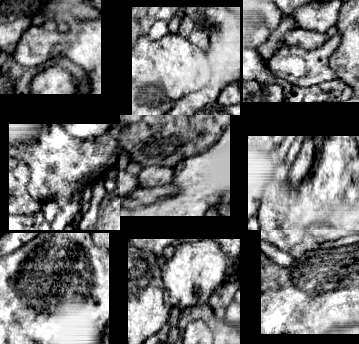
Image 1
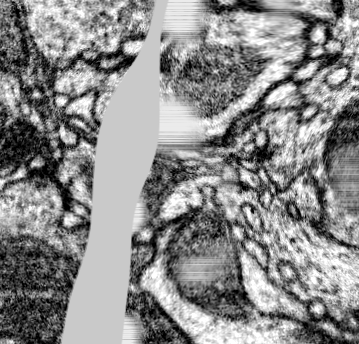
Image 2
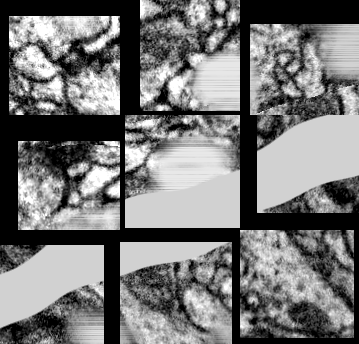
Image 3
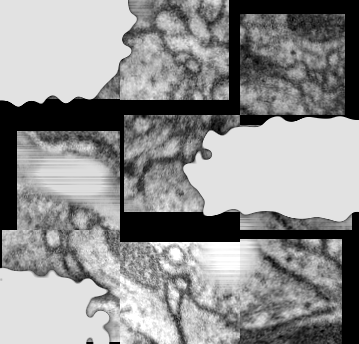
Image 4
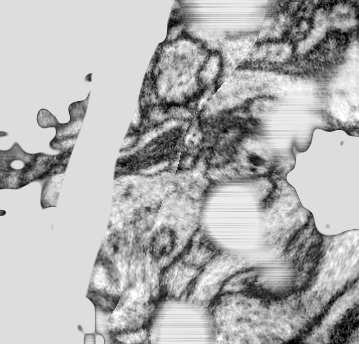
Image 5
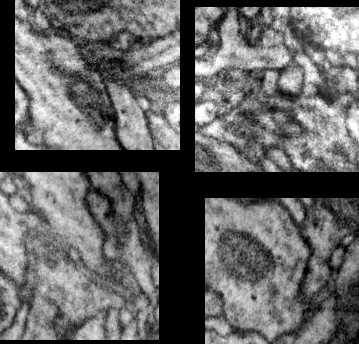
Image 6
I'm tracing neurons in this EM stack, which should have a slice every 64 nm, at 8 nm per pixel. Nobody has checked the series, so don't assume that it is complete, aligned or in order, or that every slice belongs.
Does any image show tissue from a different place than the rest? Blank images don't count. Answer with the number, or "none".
1

